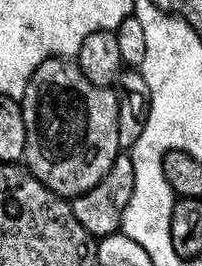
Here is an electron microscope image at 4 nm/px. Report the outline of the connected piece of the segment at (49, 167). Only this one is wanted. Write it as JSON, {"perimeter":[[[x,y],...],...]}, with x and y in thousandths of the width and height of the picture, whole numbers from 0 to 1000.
{"perimeter":[[[267,214],[218,226],[153,278],[129,342],[99,372],[119,421],[119,496],[129,500],[124,620],[198,692],[218,692],[267,729],[356,752],[436,707],[495,692],[515,647],[554,632],[594,575],[594,496],[574,496],[574,361],[535,323],[480,323],[396,271],[381,229],[342,214]]]}

